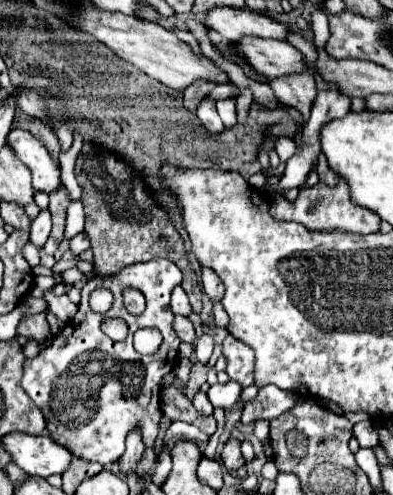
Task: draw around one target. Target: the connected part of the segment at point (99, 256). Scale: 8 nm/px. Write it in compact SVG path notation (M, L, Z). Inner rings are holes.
M84 144L78 154L76 178L84 192L82 194L82 200L86 206L86 230L84 232L88 234L90 244L92 244L94 270L100 272L102 276L110 276L118 272L118 268L124 268L126 264L134 264L142 260L154 260L154 258L180 260L176 264L184 272L182 288L186 290L190 298L192 312L200 312L202 310L202 302L200 302L202 290L196 284L196 278L192 276L192 268L188 264L182 238L174 230L166 212L150 200L142 180L126 164L122 164L114 154L110 154L104 148L96 148L92 144Z

